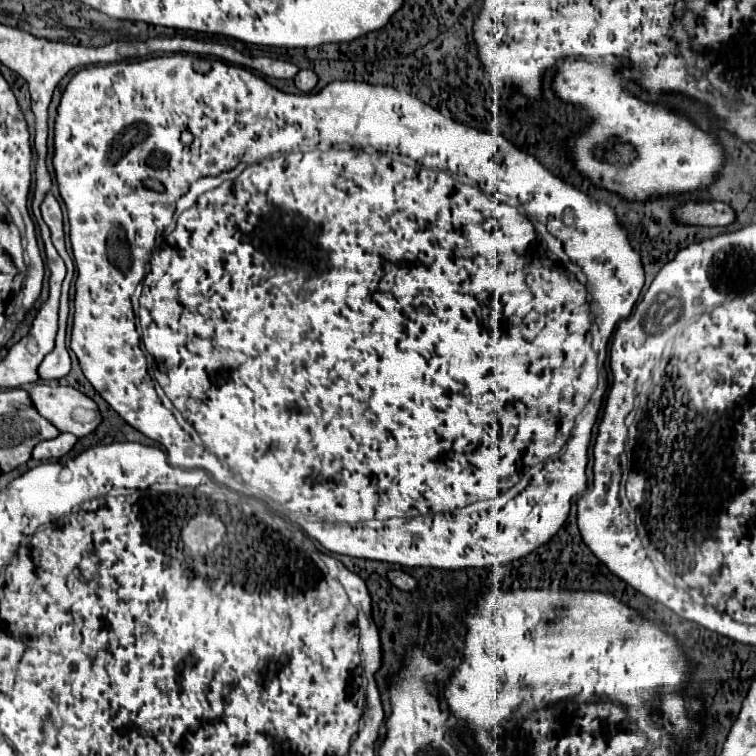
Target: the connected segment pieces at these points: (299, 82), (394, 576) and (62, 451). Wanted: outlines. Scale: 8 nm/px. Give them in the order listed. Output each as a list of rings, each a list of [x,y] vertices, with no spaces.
[[[298,71],[298,75],[294,77],[294,83],[296,83],[298,91],[302,91],[302,93],[312,91],[316,81],[318,81],[318,77],[316,77],[314,71]]]
[[[390,569],[390,571],[388,571],[388,579],[390,579],[398,589],[404,589],[404,591],[416,589],[416,581],[414,581],[408,573],[404,573],[402,569]]]
[[[62,433],[62,435],[58,435],[56,439],[44,441],[44,443],[40,443],[38,447],[34,447],[32,457],[38,459],[38,461],[58,461],[58,459],[62,459],[76,443],[78,443],[78,437],[68,435],[68,433]]]

